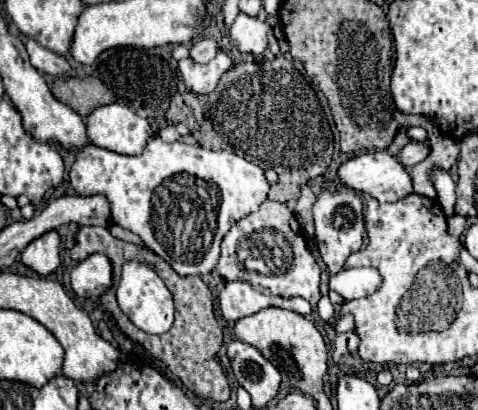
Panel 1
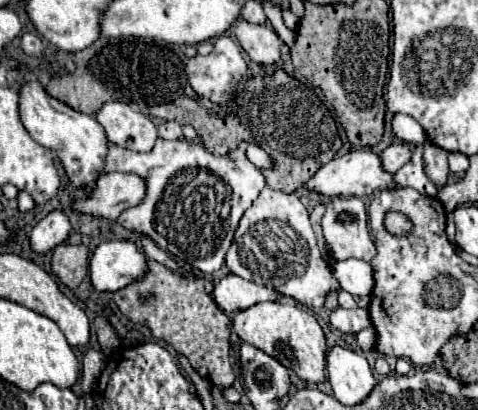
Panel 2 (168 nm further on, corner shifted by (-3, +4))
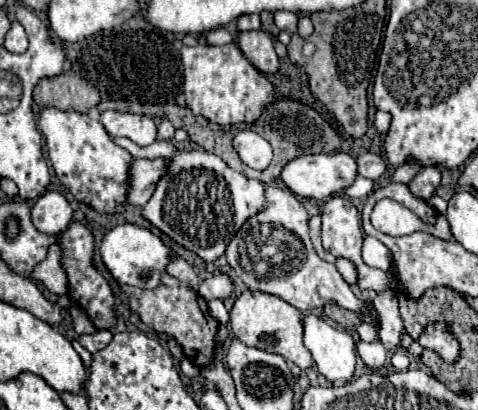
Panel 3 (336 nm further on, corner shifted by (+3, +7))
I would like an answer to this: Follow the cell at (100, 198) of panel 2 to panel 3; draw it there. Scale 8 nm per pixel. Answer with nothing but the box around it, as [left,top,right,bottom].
[126,160,166,206]

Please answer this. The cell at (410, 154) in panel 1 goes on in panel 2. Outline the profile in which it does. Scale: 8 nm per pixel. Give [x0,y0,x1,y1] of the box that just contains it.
[380,143,410,173]

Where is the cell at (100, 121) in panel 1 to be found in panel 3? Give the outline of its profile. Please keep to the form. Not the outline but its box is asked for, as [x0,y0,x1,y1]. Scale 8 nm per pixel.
[100,110,156,146]

